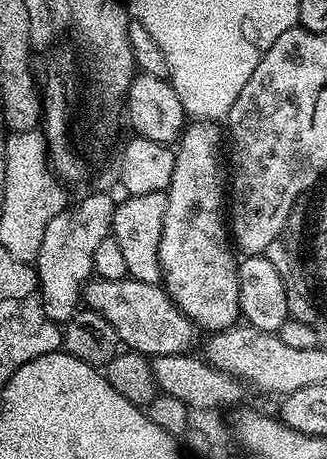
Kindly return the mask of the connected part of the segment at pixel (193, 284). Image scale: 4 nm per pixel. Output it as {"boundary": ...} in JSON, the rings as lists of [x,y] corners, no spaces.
{"boundary":[[[191,121],[183,128],[183,134],[177,140],[177,146],[174,148],[175,164],[173,165],[173,181],[166,189],[167,204],[165,205],[165,221],[161,229],[161,245],[159,246],[159,270],[161,272],[161,283],[168,295],[175,304],[187,314],[196,328],[204,332],[214,333],[216,331],[225,331],[229,327],[236,326],[240,318],[239,313],[239,273],[237,270],[237,255],[229,242],[229,227],[225,222],[225,163],[219,160],[219,131],[214,122],[211,121]]]}

